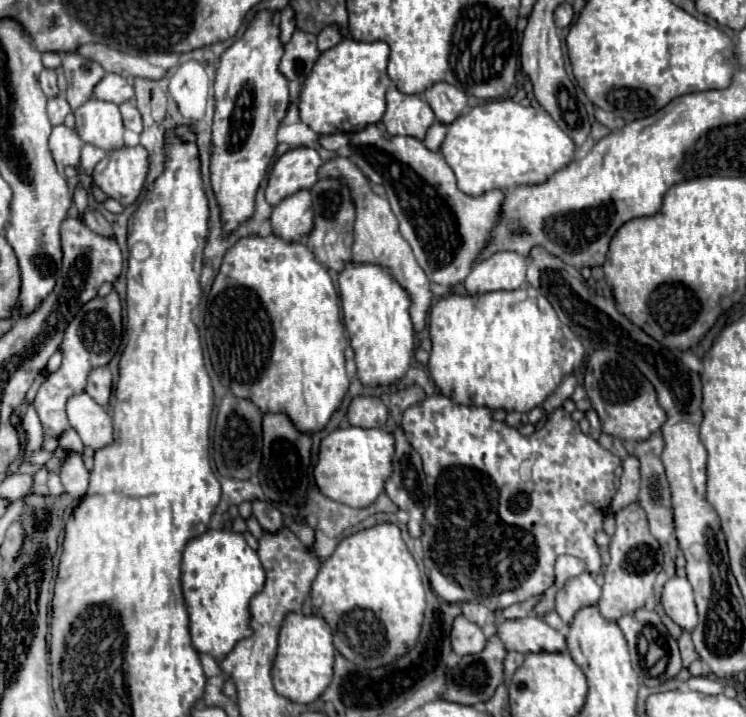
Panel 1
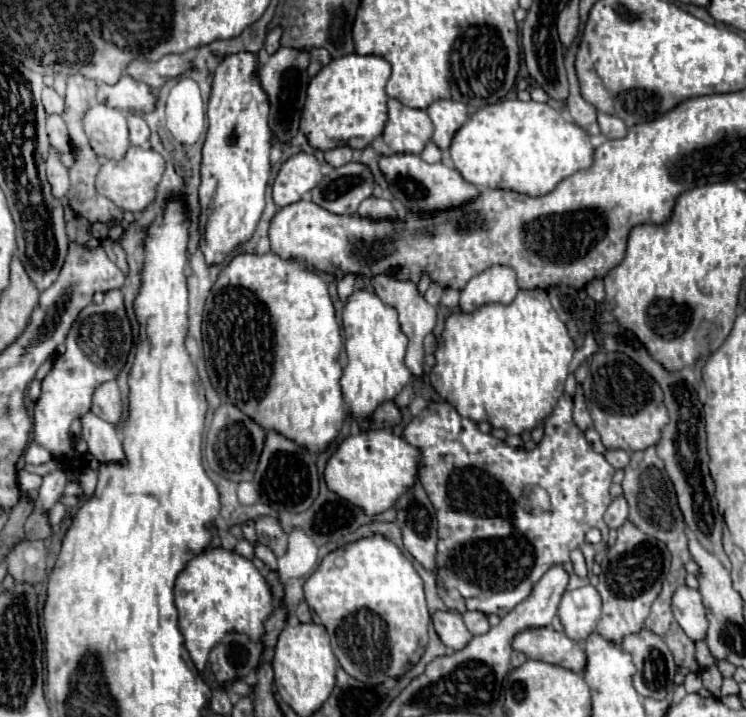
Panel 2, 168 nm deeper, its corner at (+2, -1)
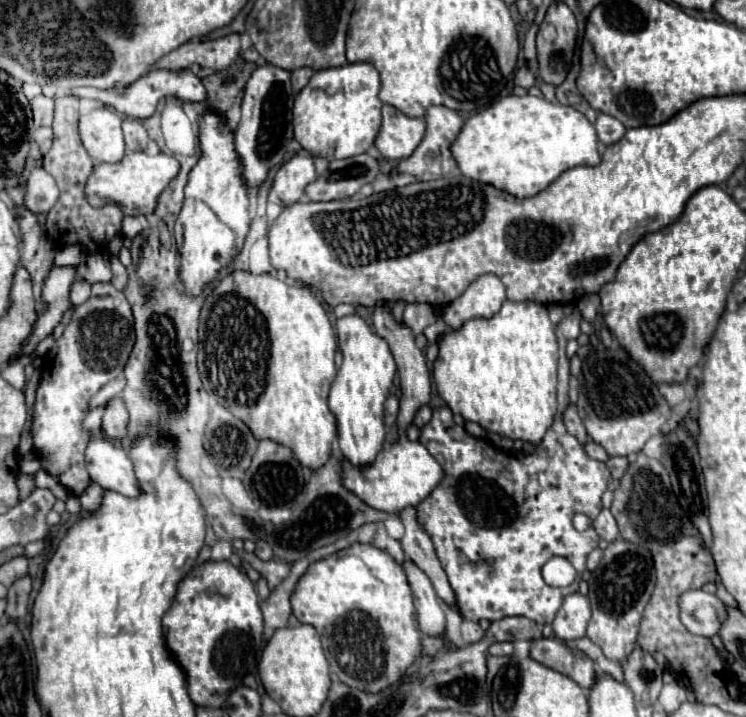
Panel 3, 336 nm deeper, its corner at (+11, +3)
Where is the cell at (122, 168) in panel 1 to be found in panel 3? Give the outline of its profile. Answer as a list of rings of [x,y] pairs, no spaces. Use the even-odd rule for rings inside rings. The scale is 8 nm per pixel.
[[[145,151],[127,153],[117,163],[97,163],[91,177],[87,179],[85,197],[89,203],[115,203],[117,201],[153,201],[153,197],[159,197],[161,191],[167,187],[167,183],[177,175],[179,161],[173,155],[157,153],[149,155]]]

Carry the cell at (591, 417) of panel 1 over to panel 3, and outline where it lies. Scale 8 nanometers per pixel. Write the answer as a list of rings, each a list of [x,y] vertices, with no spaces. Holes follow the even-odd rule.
[[[589,439],[589,441],[585,443],[585,451],[589,453],[589,457],[593,457],[593,459],[597,459],[597,461],[605,461],[605,457],[609,457],[609,455],[605,453],[605,449],[603,449],[601,445],[597,445],[593,439]]]

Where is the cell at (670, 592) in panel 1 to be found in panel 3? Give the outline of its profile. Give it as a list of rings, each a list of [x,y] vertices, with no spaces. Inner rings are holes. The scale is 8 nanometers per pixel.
[[[689,589],[679,597],[679,619],[693,635],[713,637],[725,619],[725,605],[703,589]]]

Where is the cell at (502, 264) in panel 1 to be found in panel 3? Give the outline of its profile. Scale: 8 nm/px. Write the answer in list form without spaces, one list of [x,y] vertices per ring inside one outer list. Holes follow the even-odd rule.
[[[493,273],[477,277],[455,301],[443,309],[443,321],[457,329],[475,317],[491,317],[505,301],[505,285]]]

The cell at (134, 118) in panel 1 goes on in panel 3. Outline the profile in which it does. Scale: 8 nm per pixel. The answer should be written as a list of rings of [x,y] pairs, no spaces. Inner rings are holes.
[[[123,119],[123,135],[127,151],[145,151],[147,147],[147,131],[139,119]]]

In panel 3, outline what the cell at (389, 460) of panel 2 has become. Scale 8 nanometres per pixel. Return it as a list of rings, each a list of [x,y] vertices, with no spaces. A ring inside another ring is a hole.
[[[401,439],[389,445],[387,449],[379,451],[377,459],[367,467],[349,465],[341,469],[341,481],[345,489],[355,493],[369,507],[389,513],[397,513],[409,505],[417,505],[431,493],[431,489],[441,479],[443,479],[441,465],[429,455],[429,451],[419,441],[409,439]]]

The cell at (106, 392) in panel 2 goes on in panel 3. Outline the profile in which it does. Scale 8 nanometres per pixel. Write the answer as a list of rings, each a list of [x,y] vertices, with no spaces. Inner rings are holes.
[[[113,397],[105,405],[105,415],[103,415],[101,427],[111,439],[121,439],[121,437],[125,437],[125,431],[127,431],[127,419],[129,419],[129,415],[127,415],[123,401],[119,397]]]

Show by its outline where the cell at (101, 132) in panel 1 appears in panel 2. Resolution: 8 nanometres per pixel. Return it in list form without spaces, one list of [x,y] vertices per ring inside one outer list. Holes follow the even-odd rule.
[[[94,105],[84,115],[84,131],[98,157],[122,159],[130,147],[126,113],[106,105]]]

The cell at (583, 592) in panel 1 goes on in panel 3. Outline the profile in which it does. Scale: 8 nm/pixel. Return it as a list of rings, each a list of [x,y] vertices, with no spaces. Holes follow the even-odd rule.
[[[581,593],[567,595],[553,619],[555,637],[561,641],[575,641],[585,637],[589,619],[591,619],[591,607],[587,595]]]

